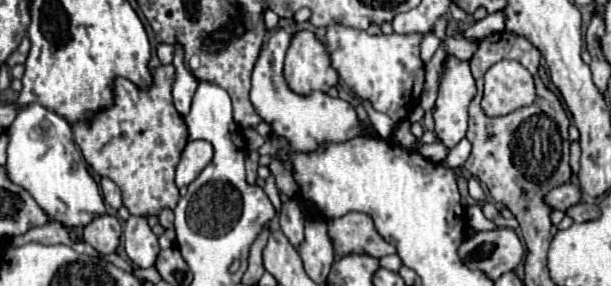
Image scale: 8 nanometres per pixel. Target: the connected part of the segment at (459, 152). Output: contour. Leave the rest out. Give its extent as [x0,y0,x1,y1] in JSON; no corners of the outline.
[445,138,471,166]

